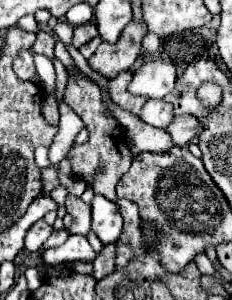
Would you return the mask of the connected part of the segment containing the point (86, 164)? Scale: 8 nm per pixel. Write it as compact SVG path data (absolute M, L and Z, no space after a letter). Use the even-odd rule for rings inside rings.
M83 78L83 80L69 80L67 82L67 88L65 88L65 102L81 116L81 120L85 122L85 128L89 132L89 140L85 144L75 144L75 150L69 150L69 156L67 160L71 162L73 166L73 174L75 176L81 176L81 178L91 178L91 174L97 170L97 168L105 168L103 176L99 178L93 178L93 192L99 194L99 196L105 196L107 200L111 202L117 202L117 194L115 194L115 184L119 182L121 174L125 174L133 162L133 154L129 150L129 144L127 144L127 138L123 134L123 128L121 124L105 114L105 106L103 106L103 100L101 100L101 88ZM125 144L125 152L119 150L119 146Z

